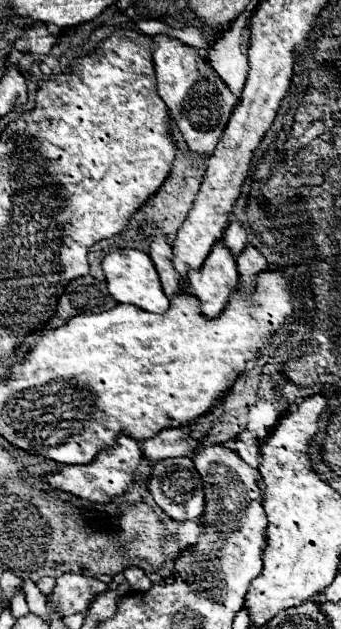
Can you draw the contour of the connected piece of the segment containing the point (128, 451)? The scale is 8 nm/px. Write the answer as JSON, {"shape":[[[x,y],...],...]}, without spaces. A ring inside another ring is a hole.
{"shape":[[[119,435],[117,443],[109,449],[103,449],[91,463],[63,465],[57,471],[47,473],[45,481],[49,483],[49,487],[53,487],[57,491],[85,499],[89,503],[109,503],[113,497],[119,497],[129,489],[129,485],[133,483],[133,477],[135,477],[135,469],[139,467],[141,461],[143,461],[143,453],[141,453],[139,443],[127,435]]]}

